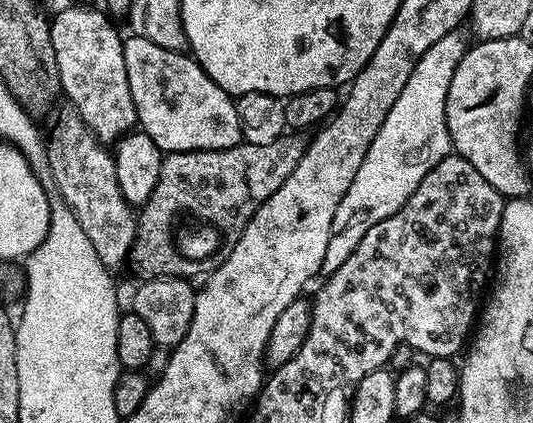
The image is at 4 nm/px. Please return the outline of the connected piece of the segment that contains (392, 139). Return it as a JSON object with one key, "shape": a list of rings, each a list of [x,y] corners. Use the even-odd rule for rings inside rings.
{"shape":[[[453,30],[445,37],[441,37],[437,45],[425,49],[425,53],[413,69],[413,74],[409,76],[409,81],[405,81],[405,89],[401,89],[393,109],[389,109],[389,117],[385,117],[385,125],[377,129],[377,137],[373,137],[373,145],[369,145],[369,153],[365,153],[365,161],[361,161],[361,169],[357,169],[349,185],[349,193],[341,197],[341,205],[337,205],[337,213],[333,213],[329,246],[325,249],[323,262],[324,276],[334,276],[336,274],[334,271],[338,267],[343,267],[346,263],[350,264],[353,249],[361,245],[361,237],[365,237],[365,233],[369,233],[369,229],[373,229],[377,221],[397,213],[397,209],[401,209],[401,205],[405,205],[405,201],[413,197],[413,189],[417,189],[417,185],[425,181],[425,173],[429,173],[429,169],[433,169],[433,165],[441,162],[446,155],[452,154],[453,148],[445,117],[445,101],[449,93],[449,81],[453,73],[457,73],[457,65],[469,46],[468,40],[463,40],[459,34],[458,30]]]}

